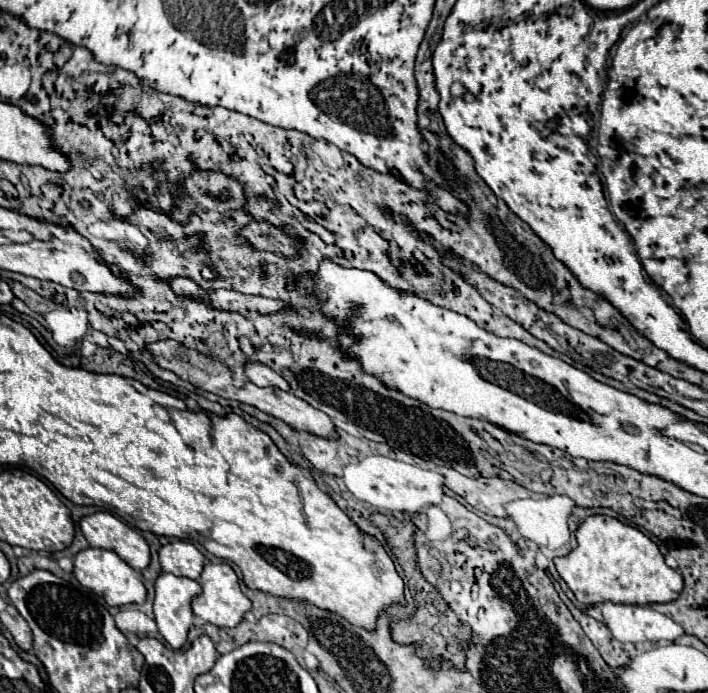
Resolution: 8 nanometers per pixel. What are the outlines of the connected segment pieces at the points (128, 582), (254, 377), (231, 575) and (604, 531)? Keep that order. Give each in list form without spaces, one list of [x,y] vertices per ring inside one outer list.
[[[89,547],[81,553],[77,553],[73,563],[75,563],[73,573],[75,573],[77,581],[83,587],[97,593],[99,597],[103,597],[107,601],[107,605],[111,605],[111,607],[123,607],[123,605],[129,605],[129,603],[143,603],[145,597],[147,597],[147,589],[141,581],[141,573],[135,571],[133,567],[129,567],[125,561],[121,561],[119,555],[113,553],[113,551]]]
[[[249,363],[245,367],[245,371],[257,387],[277,387],[277,389],[283,389],[283,391],[291,391],[289,383],[279,373],[275,373],[273,369],[269,369],[261,363]]]
[[[205,565],[199,579],[203,593],[193,601],[193,613],[217,627],[237,627],[251,609],[251,601],[239,589],[235,571],[227,565]]]
[[[593,515],[593,517],[587,517],[579,525],[575,537],[579,543],[577,549],[573,549],[567,557],[555,559],[555,567],[557,567],[559,575],[563,577],[563,581],[569,585],[569,589],[575,593],[575,597],[581,605],[597,605],[597,603],[607,603],[607,601],[633,603],[633,605],[671,603],[683,591],[683,577],[665,563],[659,547],[639,529],[625,525],[607,515]]]

